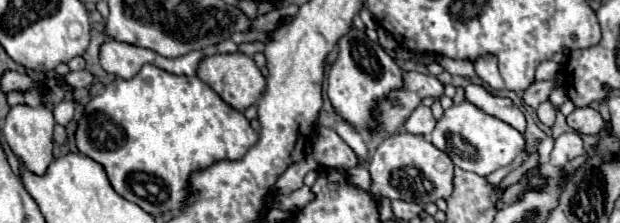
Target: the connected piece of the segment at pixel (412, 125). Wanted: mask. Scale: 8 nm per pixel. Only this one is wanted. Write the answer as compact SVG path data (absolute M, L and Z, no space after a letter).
M418 106L418 108L410 114L410 118L406 120L406 124L404 124L406 132L418 134L418 136L424 136L424 138L428 138L428 136L432 134L434 126L436 126L436 118L432 116L430 108L426 108L426 106Z

